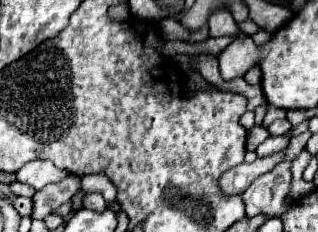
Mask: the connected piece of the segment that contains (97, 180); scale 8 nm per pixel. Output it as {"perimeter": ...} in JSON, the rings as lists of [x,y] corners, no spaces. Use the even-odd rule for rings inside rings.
{"perimeter":[[[102,174],[84,176],[82,178],[82,190],[86,190],[86,192],[100,192],[106,202],[116,200],[116,186],[110,182],[108,176],[102,176]]]}

